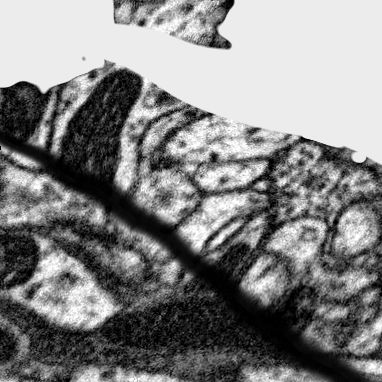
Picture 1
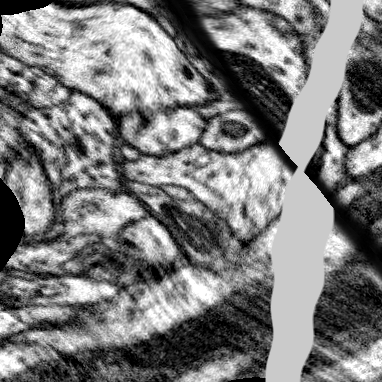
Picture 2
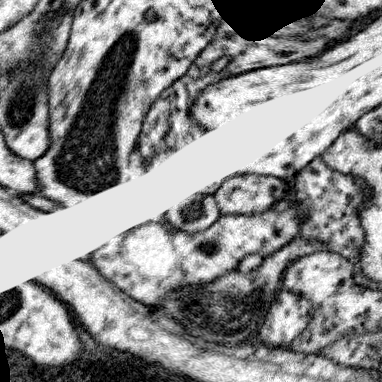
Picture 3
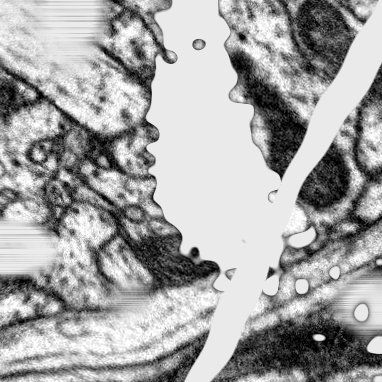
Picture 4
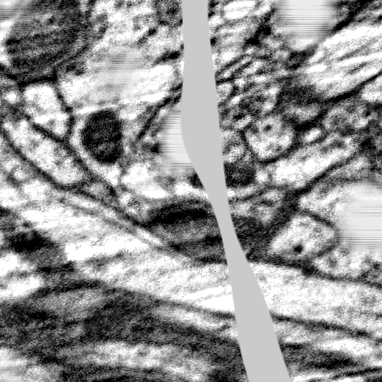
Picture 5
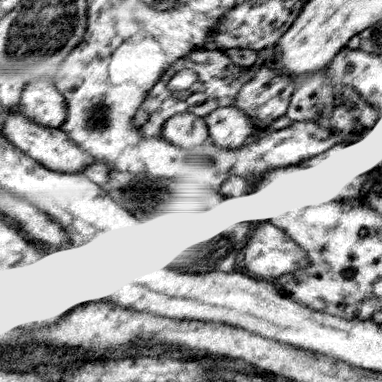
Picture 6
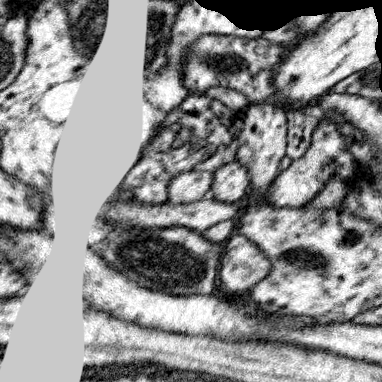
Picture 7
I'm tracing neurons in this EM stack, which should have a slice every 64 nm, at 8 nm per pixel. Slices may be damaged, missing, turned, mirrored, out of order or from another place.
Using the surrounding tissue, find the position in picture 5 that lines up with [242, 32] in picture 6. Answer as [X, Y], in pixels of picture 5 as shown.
[279, 32]

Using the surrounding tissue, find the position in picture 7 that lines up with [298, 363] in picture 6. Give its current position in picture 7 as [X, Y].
[269, 367]

